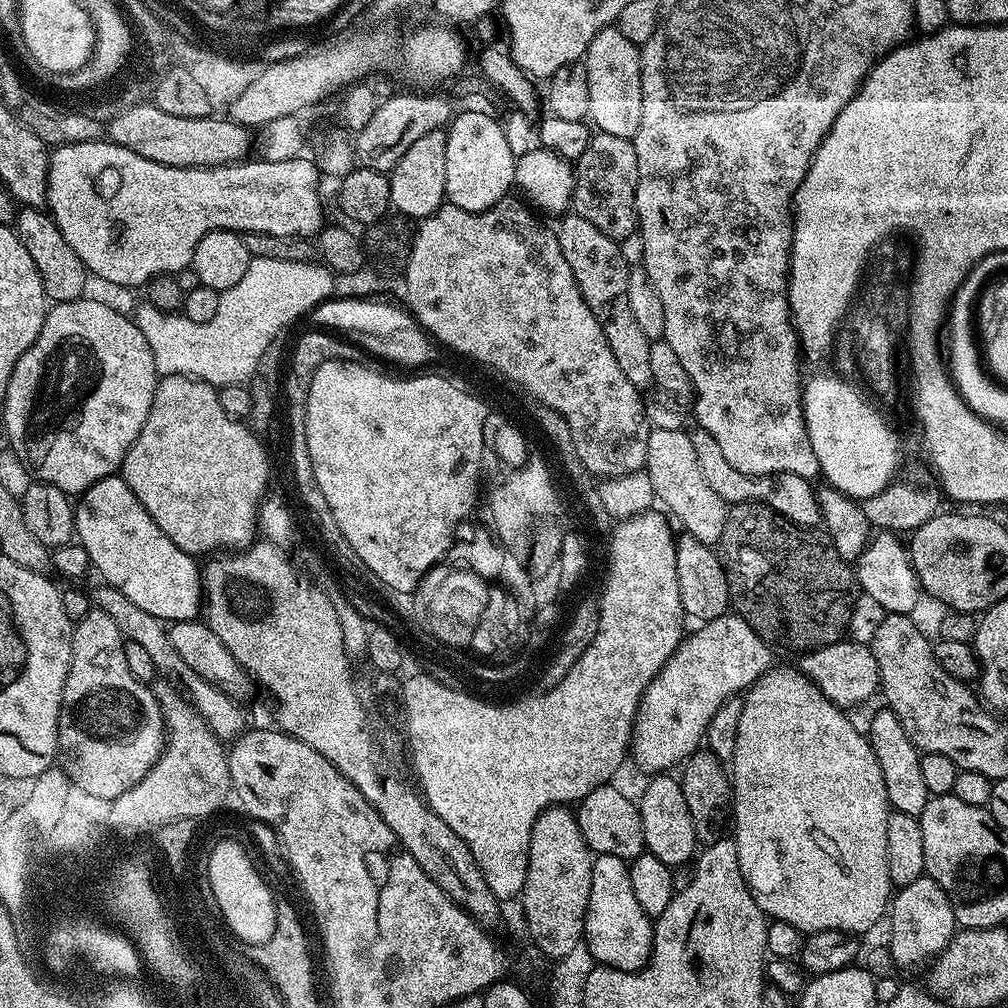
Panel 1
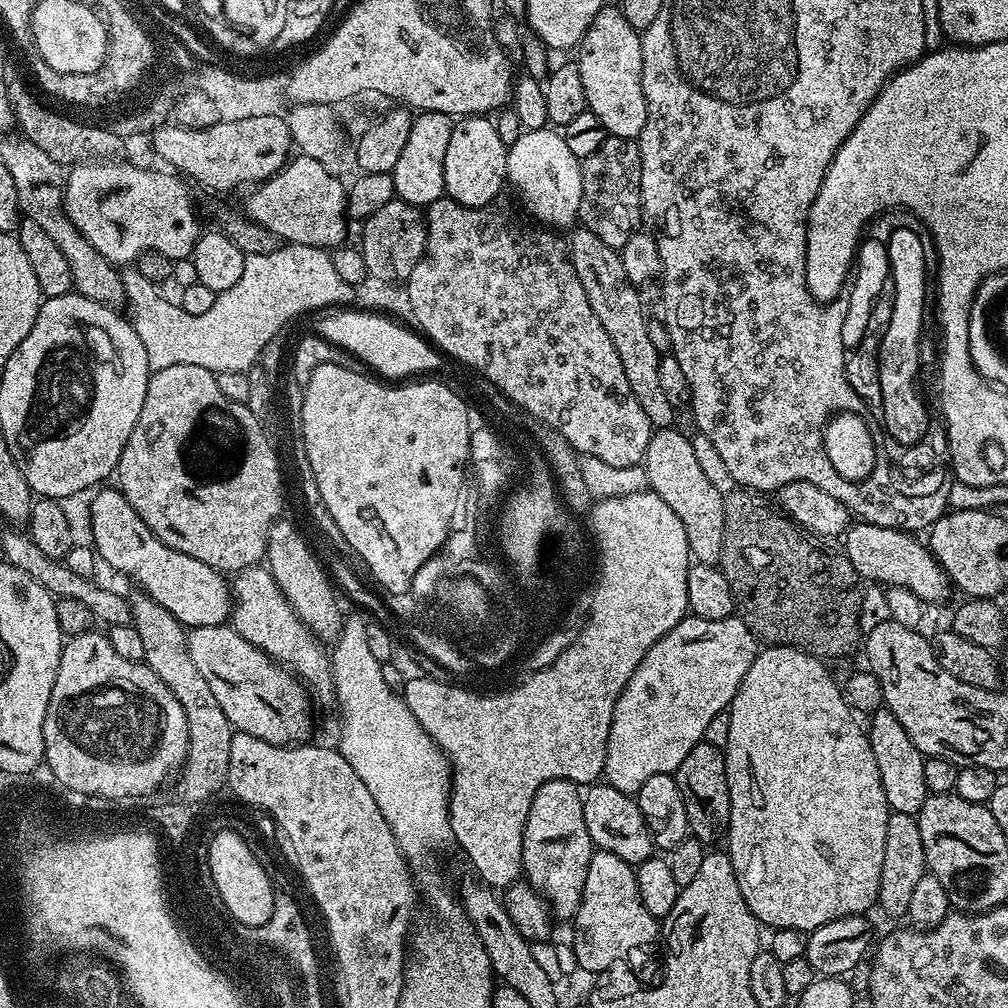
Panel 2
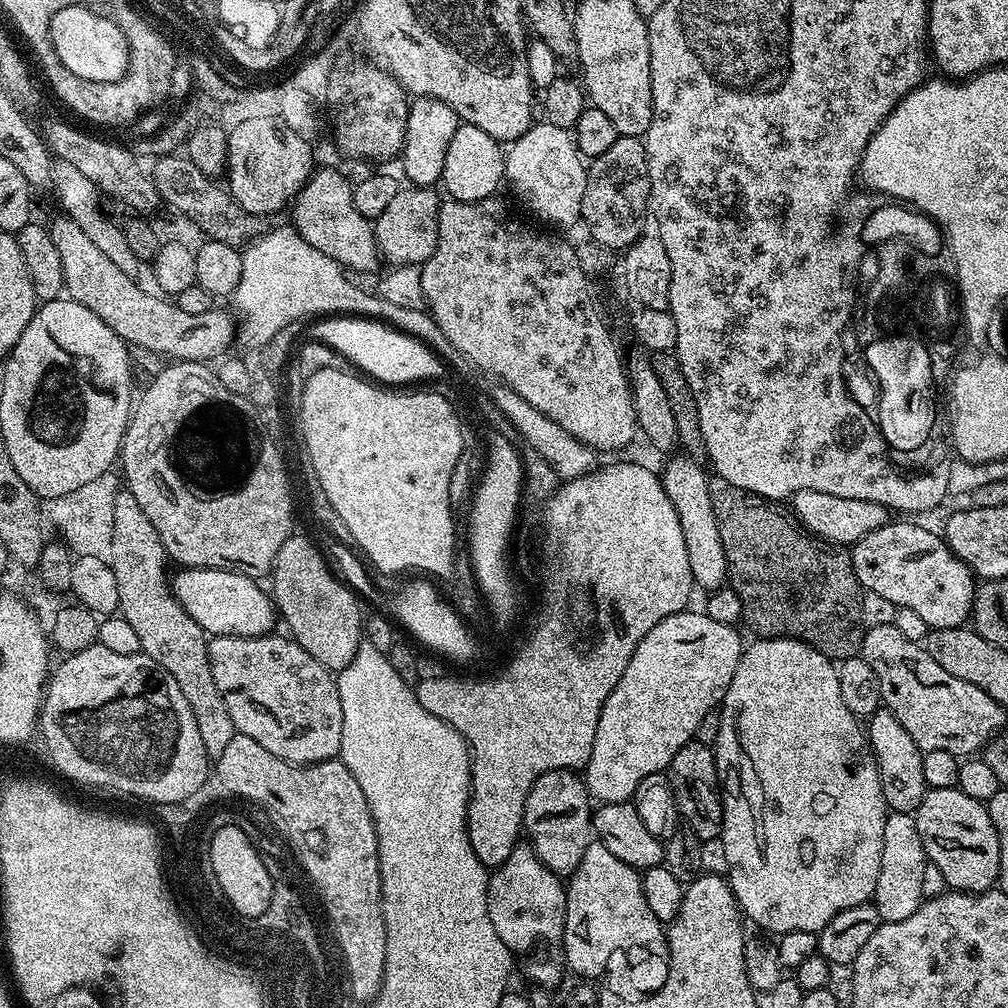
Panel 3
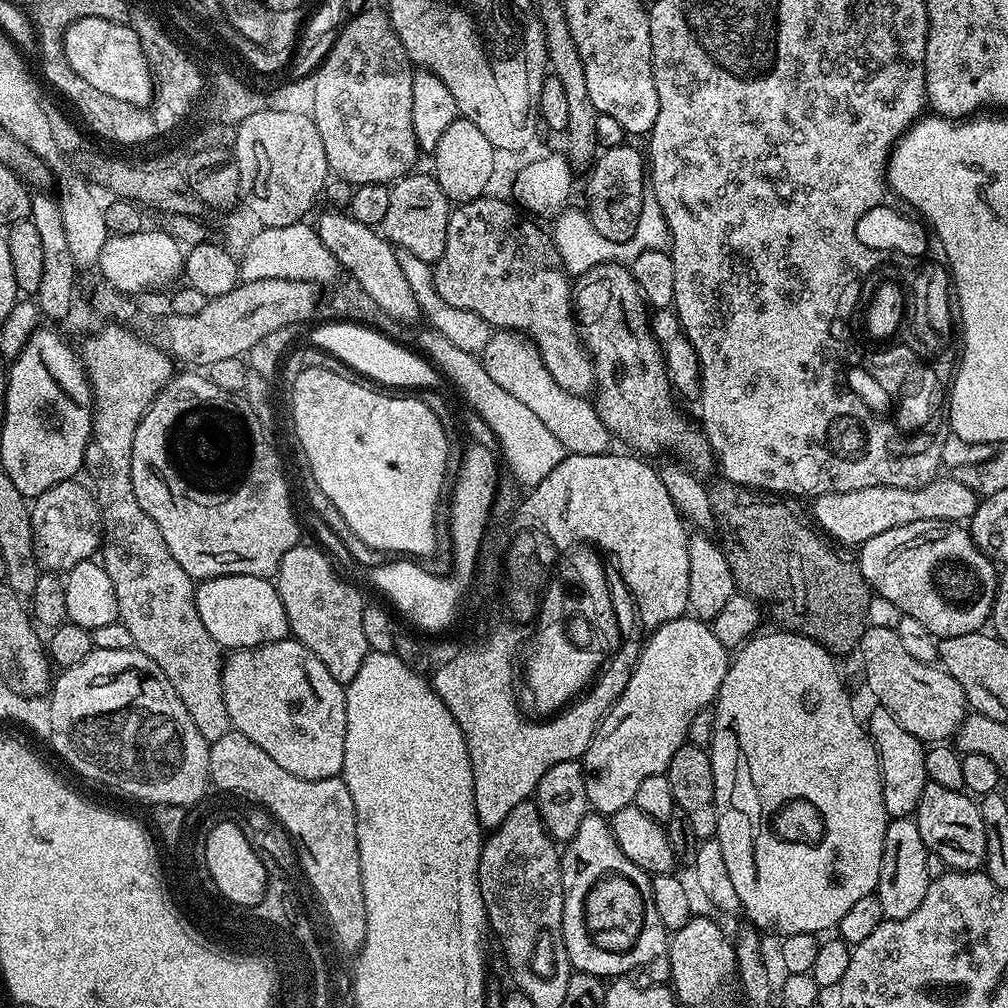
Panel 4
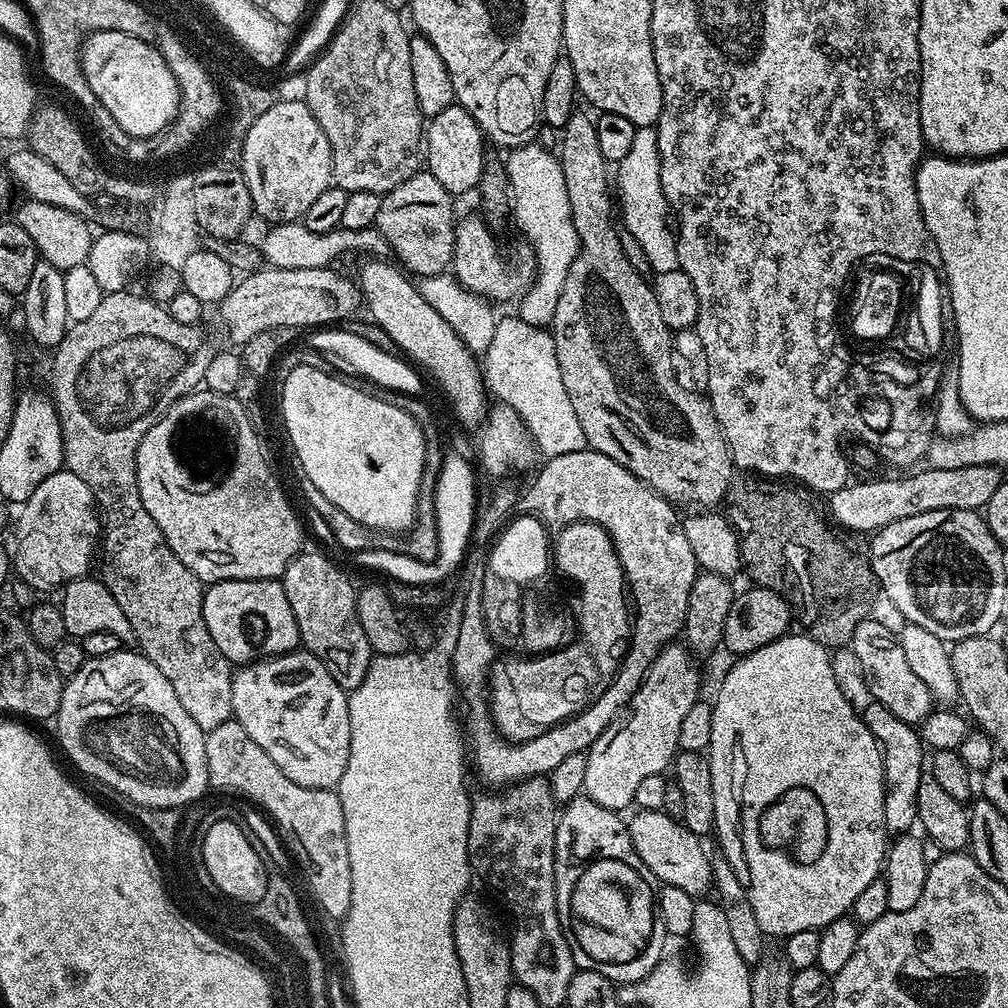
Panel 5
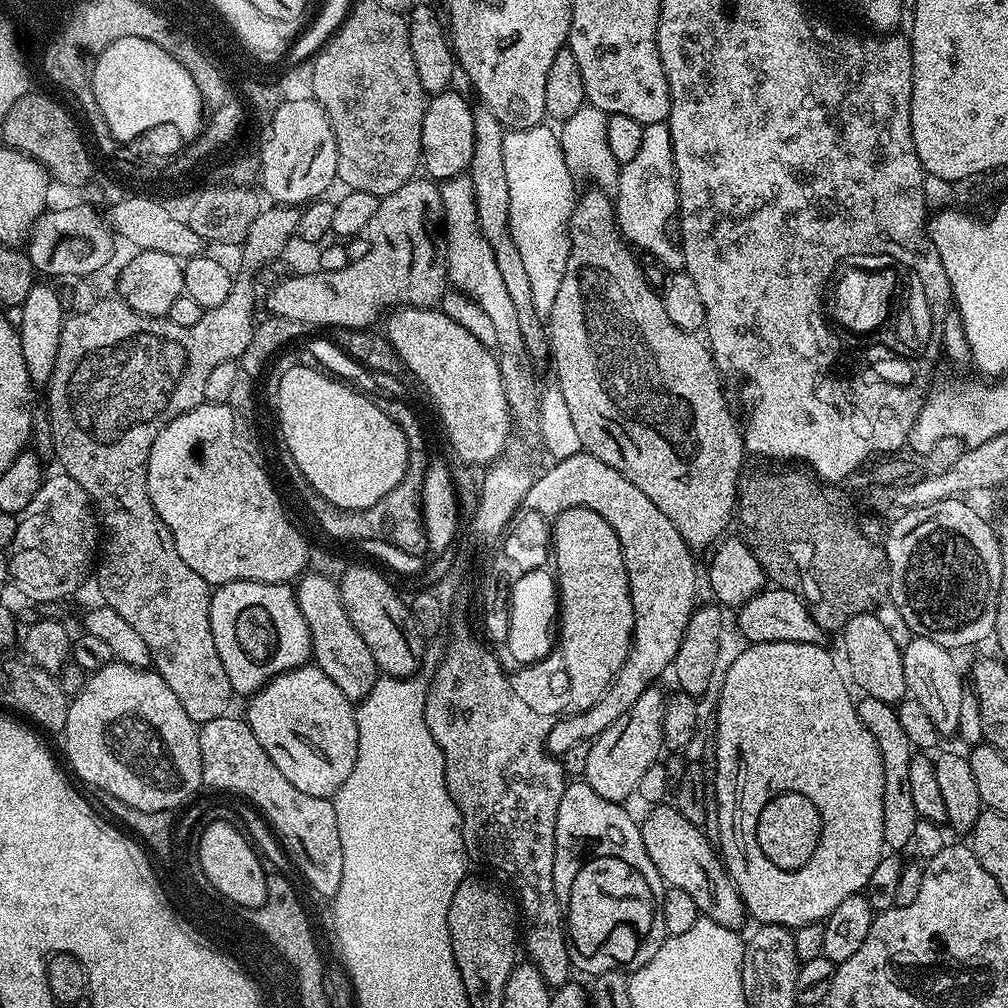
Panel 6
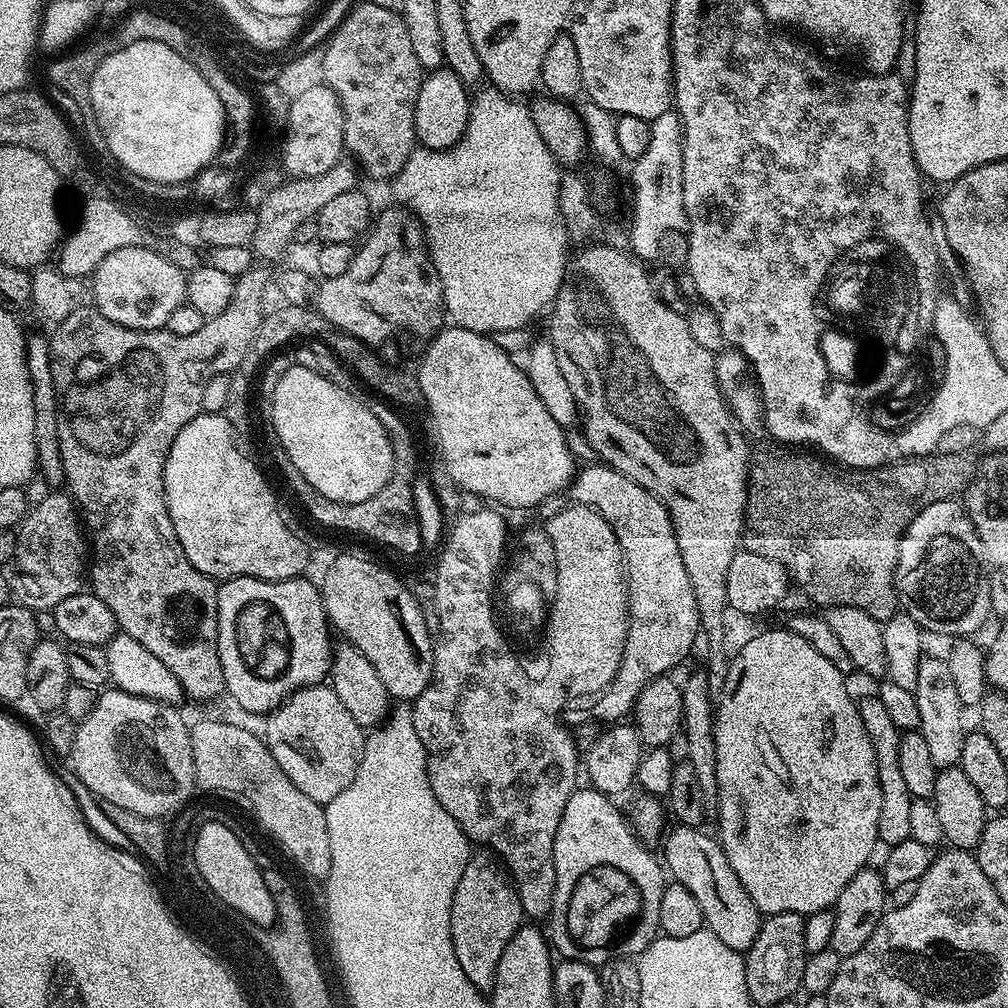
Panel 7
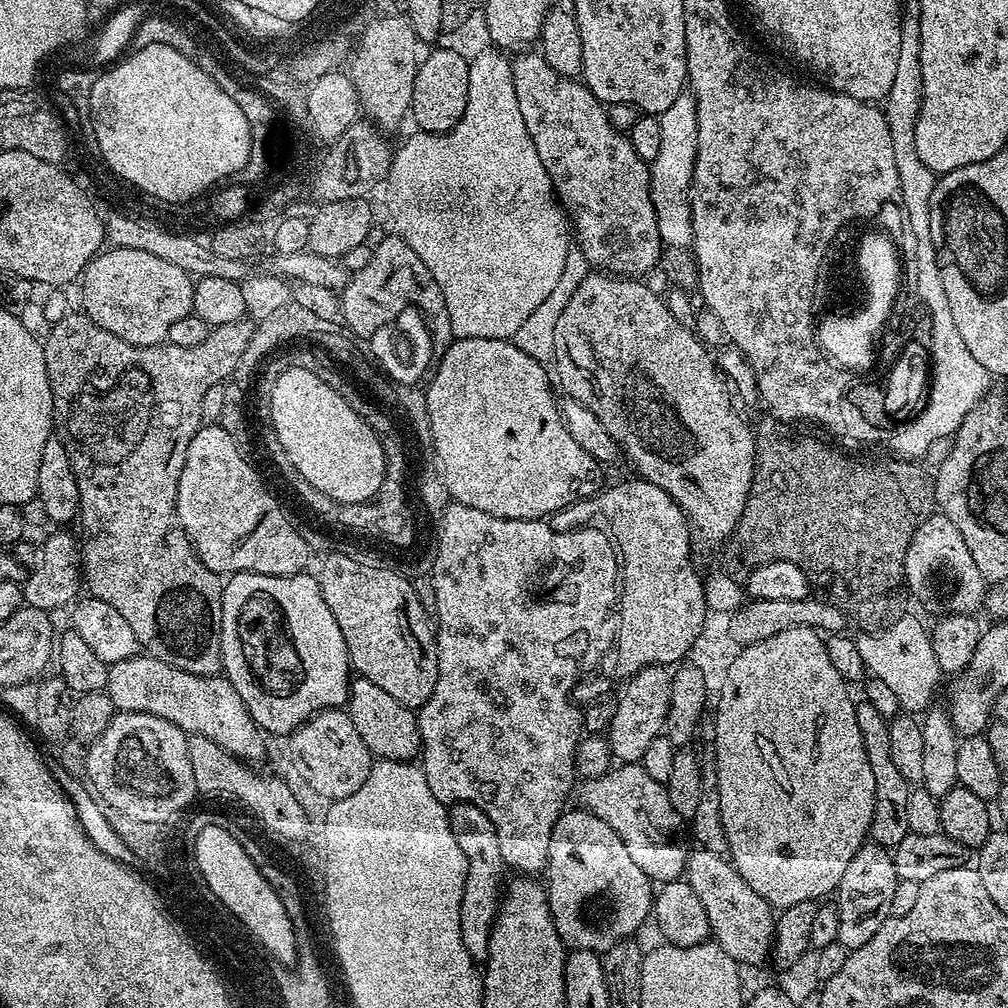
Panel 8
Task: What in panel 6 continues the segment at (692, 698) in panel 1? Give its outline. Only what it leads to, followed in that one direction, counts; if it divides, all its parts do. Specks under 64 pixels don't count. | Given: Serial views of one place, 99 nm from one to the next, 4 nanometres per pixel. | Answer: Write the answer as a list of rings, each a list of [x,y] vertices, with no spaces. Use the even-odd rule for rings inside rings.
[[[653,686],[645,690],[642,698],[638,698],[638,702],[634,702],[634,706],[630,706],[630,710],[626,710],[626,714],[622,714],[622,718],[618,718],[618,722],[614,722],[614,726],[610,726],[610,730],[606,730],[591,741],[590,758],[586,758],[586,770],[583,779],[594,790],[598,790],[598,794],[602,794],[602,798],[617,802],[627,801],[627,796],[631,797],[635,793],[638,781],[642,779],[642,774],[646,774],[646,770],[650,770],[650,766],[661,759],[664,748],[666,696],[665,693],[660,693],[658,688]]]

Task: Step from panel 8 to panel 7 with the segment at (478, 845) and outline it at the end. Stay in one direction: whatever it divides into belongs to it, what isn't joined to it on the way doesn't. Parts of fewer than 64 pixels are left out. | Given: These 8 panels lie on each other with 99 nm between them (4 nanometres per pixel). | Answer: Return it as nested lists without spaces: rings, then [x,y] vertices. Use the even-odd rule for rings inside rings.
[[[484,850],[481,853],[481,856],[473,855],[469,859],[466,870],[462,870],[462,878],[458,878],[458,886],[454,886],[454,898],[450,906],[450,938],[454,942],[454,955],[458,957],[458,966],[462,966],[466,978],[470,978],[470,982],[474,982],[480,992],[487,993],[496,977],[502,952],[510,938],[522,926],[524,915],[520,894],[499,861],[489,851]]]

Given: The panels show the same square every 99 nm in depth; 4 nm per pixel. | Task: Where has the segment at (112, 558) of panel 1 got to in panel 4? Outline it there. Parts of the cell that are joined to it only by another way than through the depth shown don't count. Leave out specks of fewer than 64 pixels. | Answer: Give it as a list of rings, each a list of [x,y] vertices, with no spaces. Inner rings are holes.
[[[215,576],[213,580],[201,580],[196,584],[196,605],[202,626],[210,630],[210,638],[224,650],[257,648],[285,639],[290,632],[276,585],[262,576]]]

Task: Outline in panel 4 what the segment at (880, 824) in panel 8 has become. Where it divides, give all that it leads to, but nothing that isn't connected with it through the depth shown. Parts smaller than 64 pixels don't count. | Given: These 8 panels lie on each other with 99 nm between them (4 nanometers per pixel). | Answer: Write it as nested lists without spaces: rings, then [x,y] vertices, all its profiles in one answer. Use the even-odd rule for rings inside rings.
[[[879,706],[866,716],[866,731],[876,752],[880,755],[880,777],[882,778],[882,794],[889,817],[908,818],[915,813],[918,802],[922,798],[922,790],[930,781],[926,774],[925,741],[914,738],[890,710]]]

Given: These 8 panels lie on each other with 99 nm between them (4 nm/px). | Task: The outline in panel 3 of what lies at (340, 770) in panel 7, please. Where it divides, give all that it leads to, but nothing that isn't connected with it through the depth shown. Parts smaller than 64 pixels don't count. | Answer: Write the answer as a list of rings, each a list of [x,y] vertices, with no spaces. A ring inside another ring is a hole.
[[[287,635],[276,636],[214,636],[208,642],[208,657],[210,658],[210,674],[214,674],[214,682],[218,682],[218,690],[222,690],[222,702],[226,702],[226,710],[230,710],[230,722],[234,722],[237,732],[246,734],[246,738],[254,738],[265,748],[274,754],[274,758],[282,758],[291,764],[317,764],[323,760],[334,760],[340,755],[340,743],[342,742],[342,702],[338,698],[338,690],[333,673],[322,667],[302,646]]]

